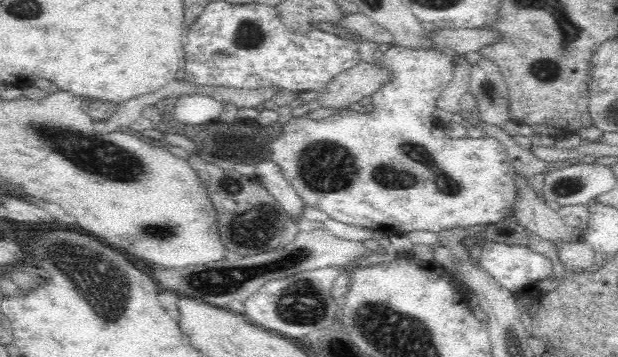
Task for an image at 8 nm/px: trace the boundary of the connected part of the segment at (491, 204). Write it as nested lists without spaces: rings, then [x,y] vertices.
[[[392,46],[383,53],[381,59],[377,62],[385,70],[389,70],[391,79],[387,83],[381,83],[377,91],[371,93],[371,102],[368,106],[368,112],[359,113],[353,110],[353,107],[347,107],[339,110],[337,115],[327,116],[313,120],[311,118],[293,118],[286,122],[281,128],[279,137],[271,141],[271,158],[283,171],[285,179],[295,189],[295,192],[301,196],[305,205],[317,207],[325,211],[328,217],[335,221],[350,225],[369,228],[377,235],[390,235],[399,233],[409,233],[410,231],[432,231],[438,234],[453,228],[468,228],[473,226],[482,227],[486,224],[495,224],[505,218],[511,218],[514,211],[515,200],[517,197],[517,184],[514,180],[514,169],[509,163],[510,159],[505,152],[505,146],[501,141],[495,140],[492,136],[471,138],[467,135],[461,138],[452,138],[445,134],[443,128],[437,125],[437,119],[434,117],[437,111],[437,100],[443,89],[449,85],[454,77],[455,58],[435,49],[435,48],[407,48],[401,46]]]

